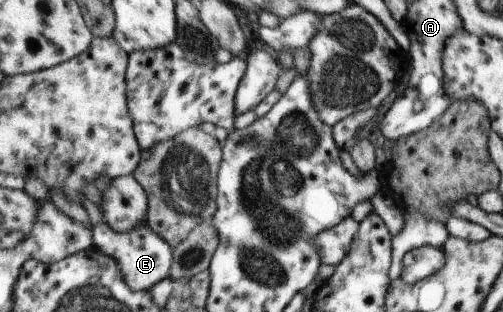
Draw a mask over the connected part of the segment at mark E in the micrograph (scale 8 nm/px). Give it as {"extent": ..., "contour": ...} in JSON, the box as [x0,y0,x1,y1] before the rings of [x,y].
{"extent":[93,223,175,290],"contour":[[[106,223],[95,225],[93,232],[94,247],[104,251],[104,254],[112,256],[118,262],[118,268],[126,284],[136,290],[150,290],[152,286],[159,284],[164,278],[170,278],[170,270],[174,264],[175,249],[173,249],[164,238],[160,238],[148,223],[134,228],[132,232],[116,232]]]}

